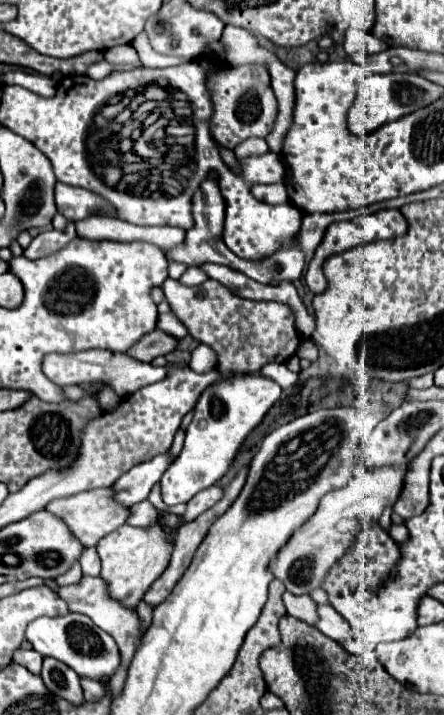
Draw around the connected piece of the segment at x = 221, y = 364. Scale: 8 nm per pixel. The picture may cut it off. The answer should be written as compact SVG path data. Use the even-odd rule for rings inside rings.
M168 279L162 285L170 311L184 323L188 333L216 351L216 371L230 373L260 373L266 363L284 363L296 353L300 335L294 327L292 313L286 305L272 301L248 301L234 295L222 283L208 279L200 287L188 287Z

